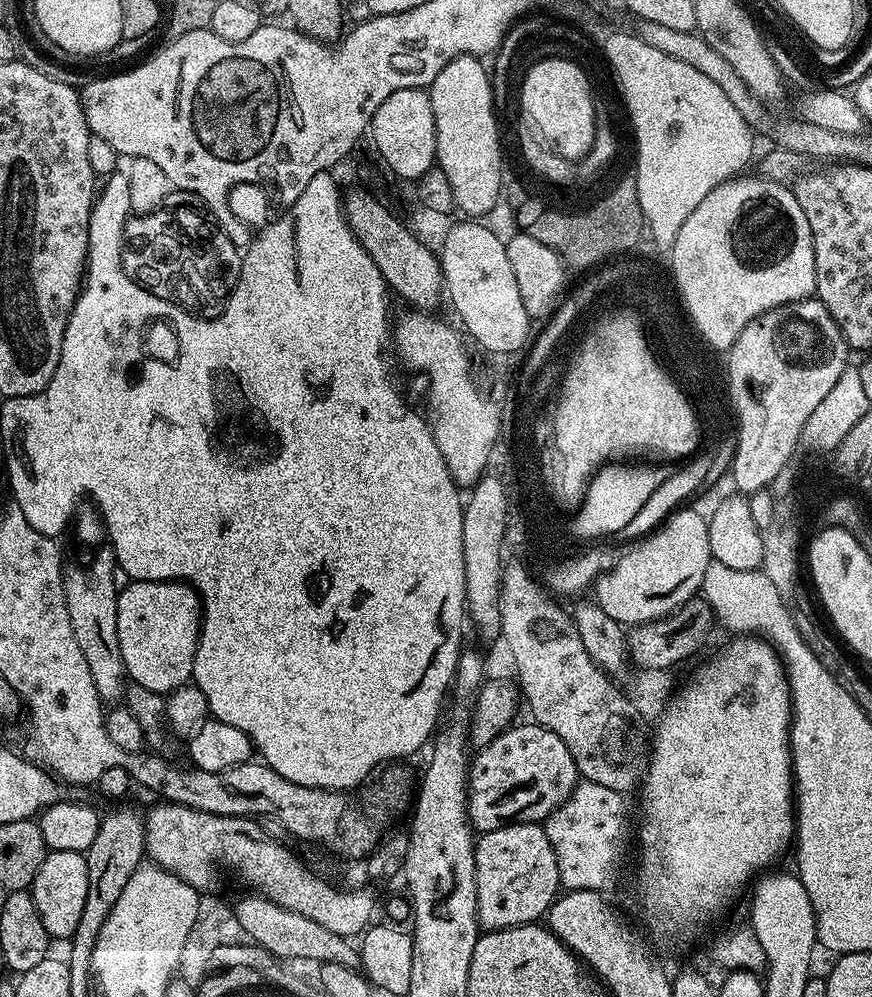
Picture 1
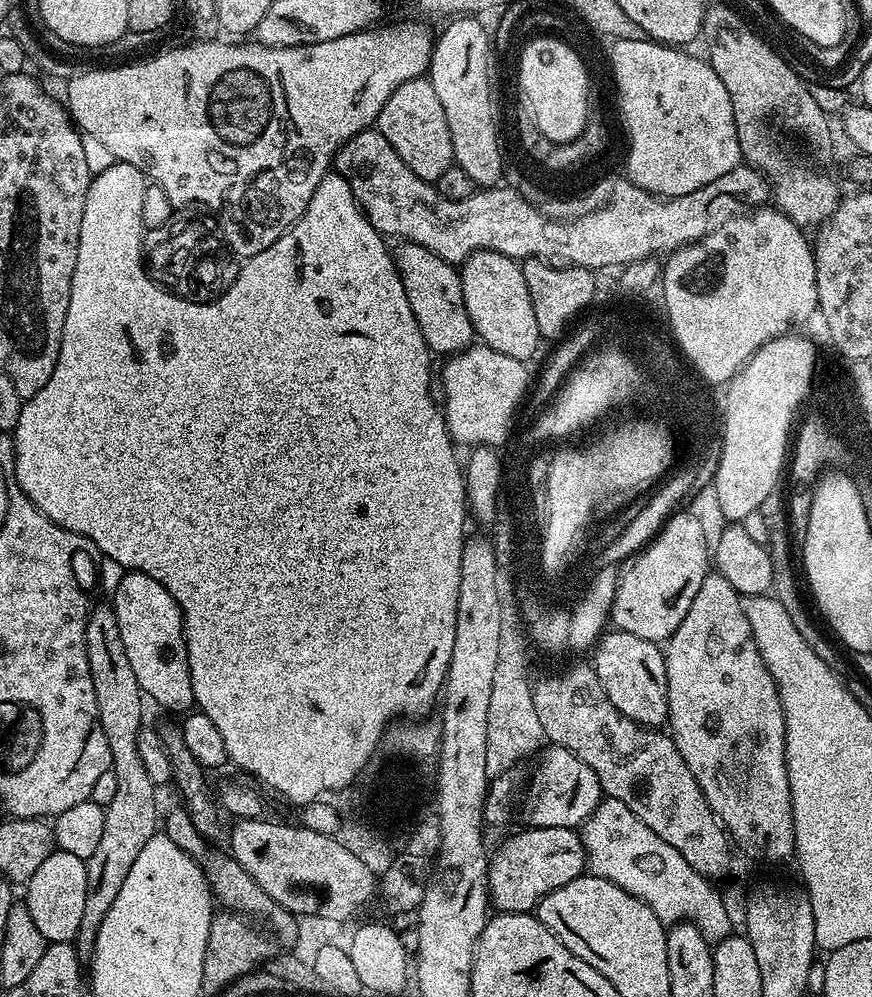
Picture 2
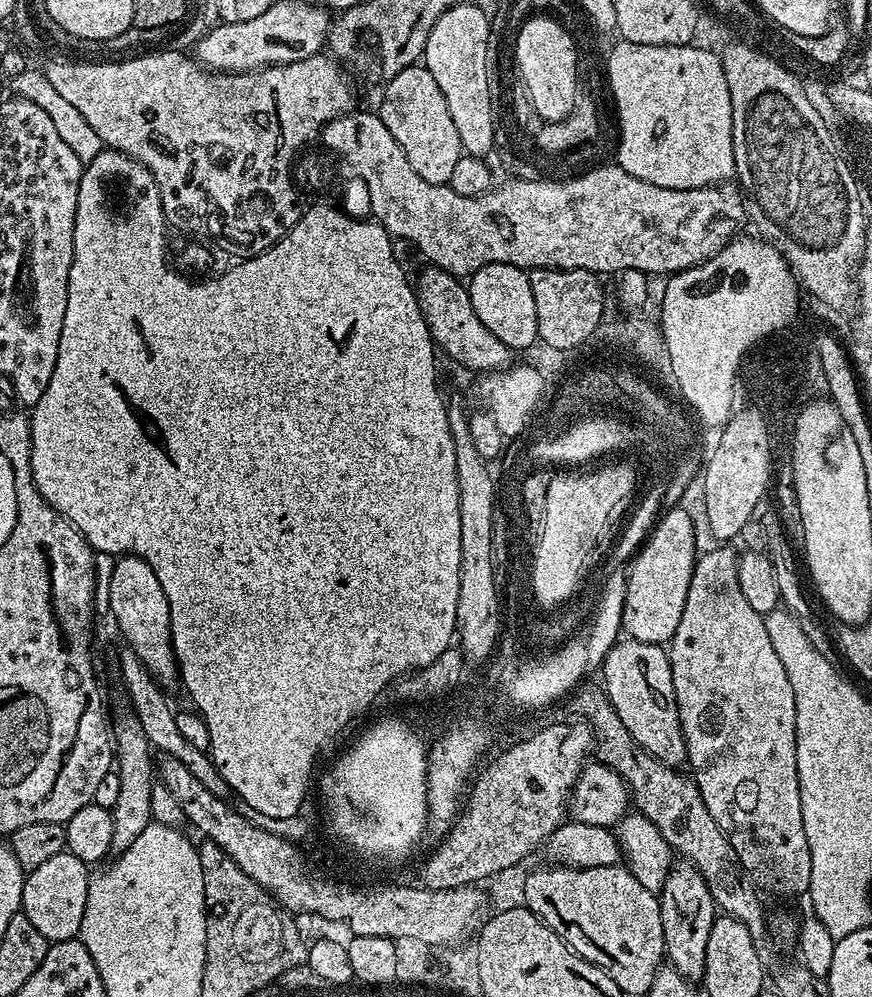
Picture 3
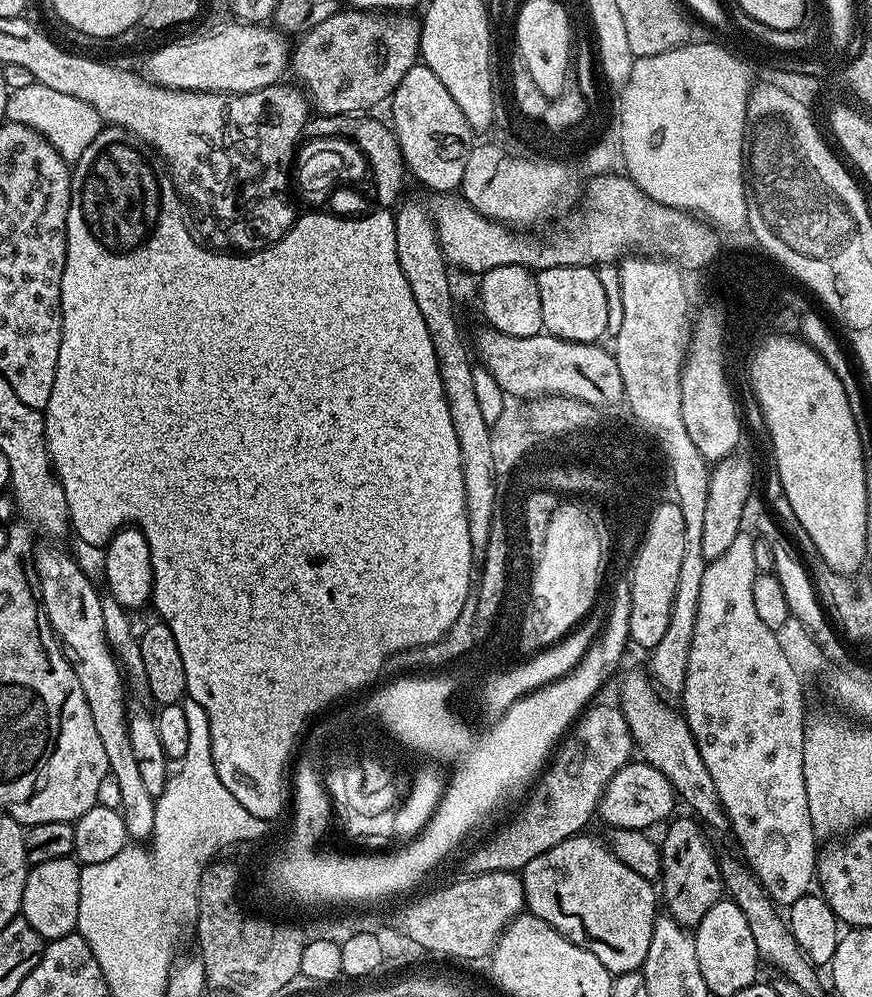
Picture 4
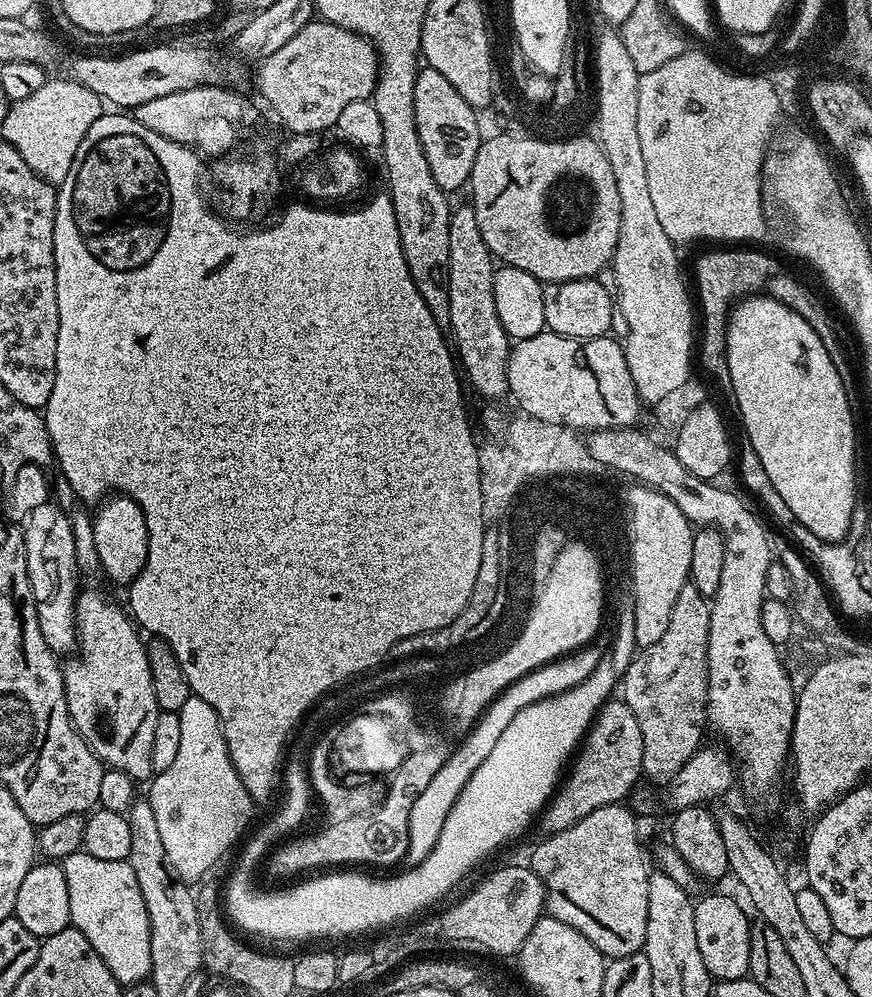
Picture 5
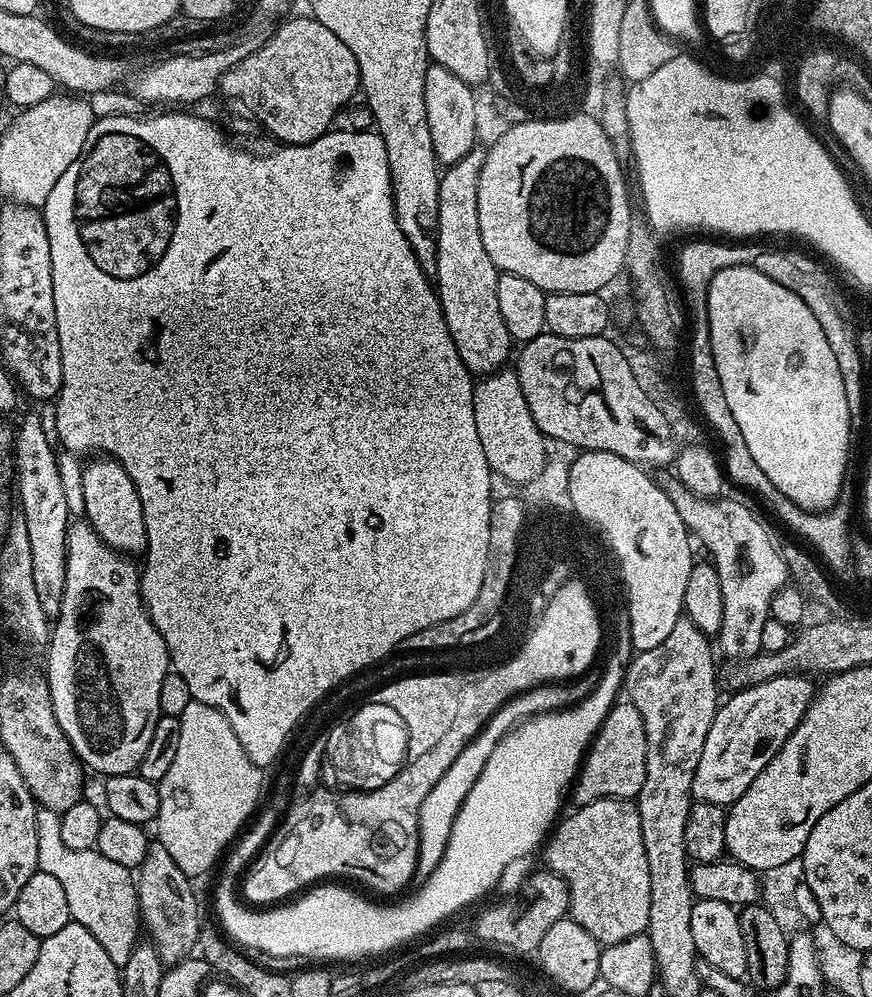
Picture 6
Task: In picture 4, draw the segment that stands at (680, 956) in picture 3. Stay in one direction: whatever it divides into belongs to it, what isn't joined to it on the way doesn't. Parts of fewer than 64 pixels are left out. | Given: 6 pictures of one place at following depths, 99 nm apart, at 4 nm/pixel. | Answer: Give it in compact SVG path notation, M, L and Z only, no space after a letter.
M691 815L679 816L667 825L668 833L662 839L662 900L668 903L667 911L681 924L695 926L702 922L706 910L710 910L710 906L714 906L725 895L724 875L718 855L708 841L709 833L705 825Z

